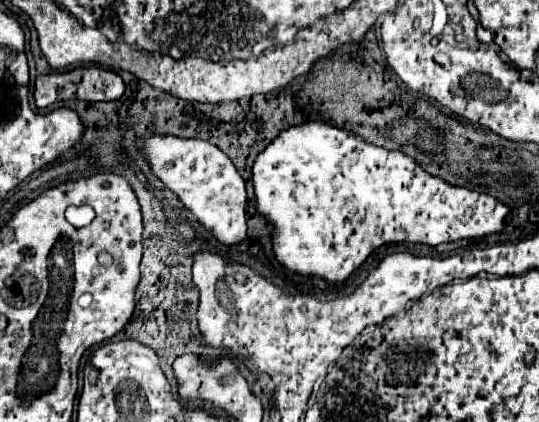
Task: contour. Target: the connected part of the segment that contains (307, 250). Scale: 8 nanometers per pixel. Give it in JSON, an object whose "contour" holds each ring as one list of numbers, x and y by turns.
{"contour":[[311,121,283,131,253,165,253,183,257,209,275,223,275,257,289,271,315,275,331,283,345,281,373,249,385,243,425,243,439,245,465,237,483,237,499,233,505,227,509,207,495,197,475,193,465,187,453,187,425,173,411,157,401,151,387,151,365,143,363,139,331,127,323,121]]}

